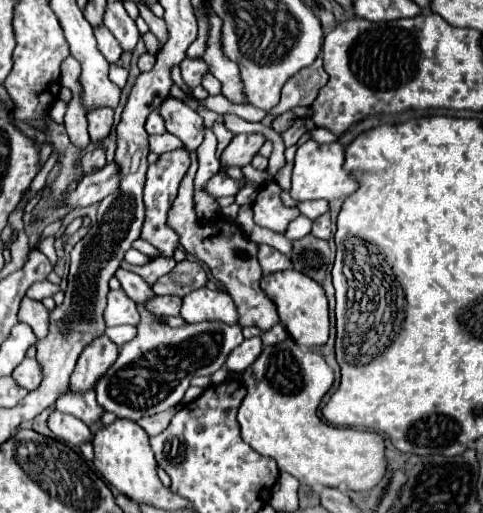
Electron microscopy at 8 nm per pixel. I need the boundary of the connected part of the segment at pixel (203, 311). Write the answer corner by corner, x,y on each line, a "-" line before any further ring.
207,287
197,289
183,297
181,317
187,323
201,323
201,321
221,321
225,325
239,323
239,313
229,293
211,291

